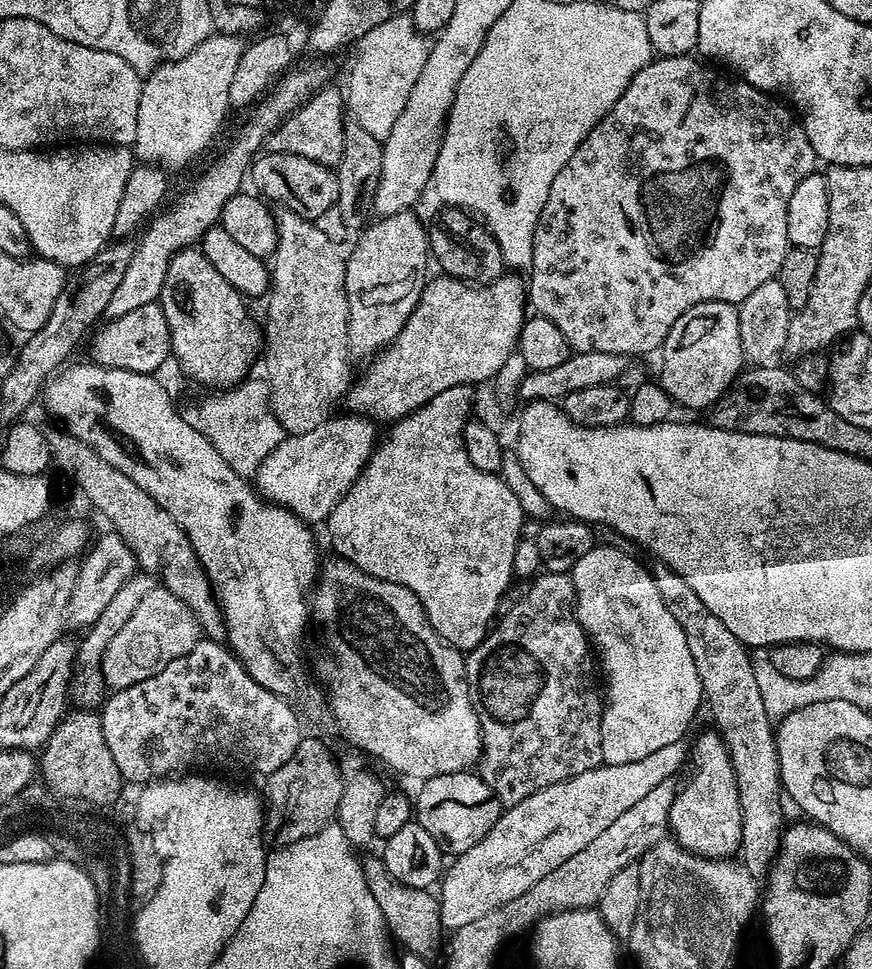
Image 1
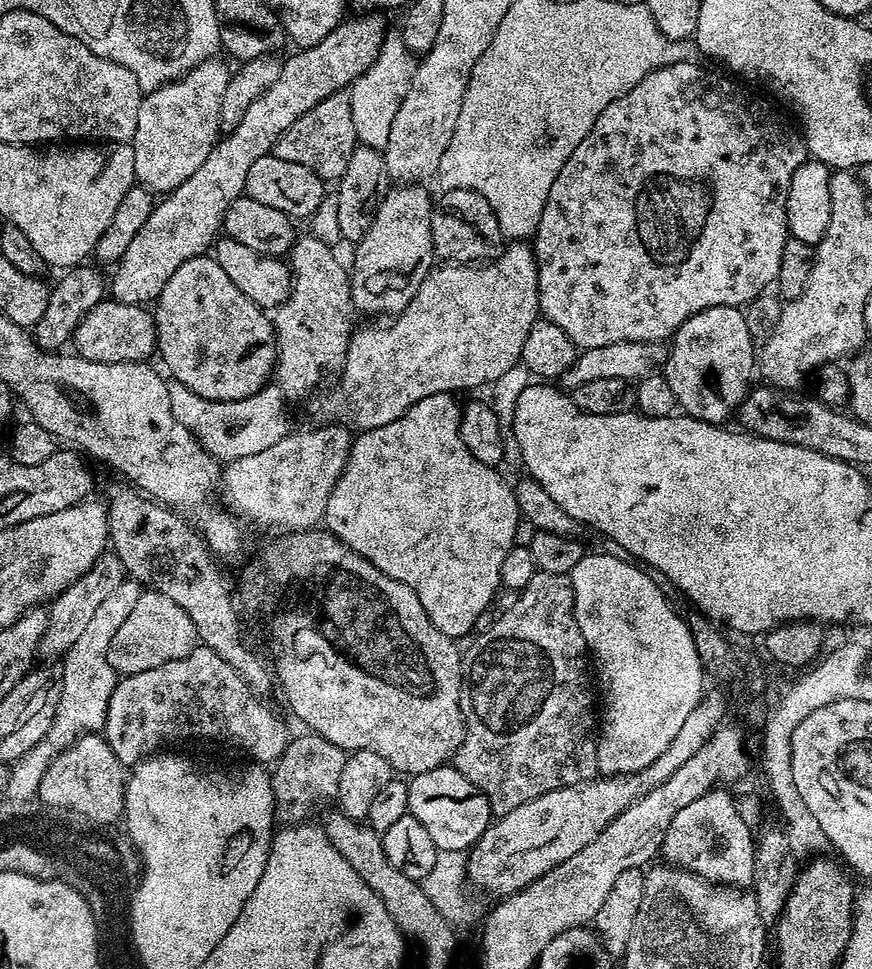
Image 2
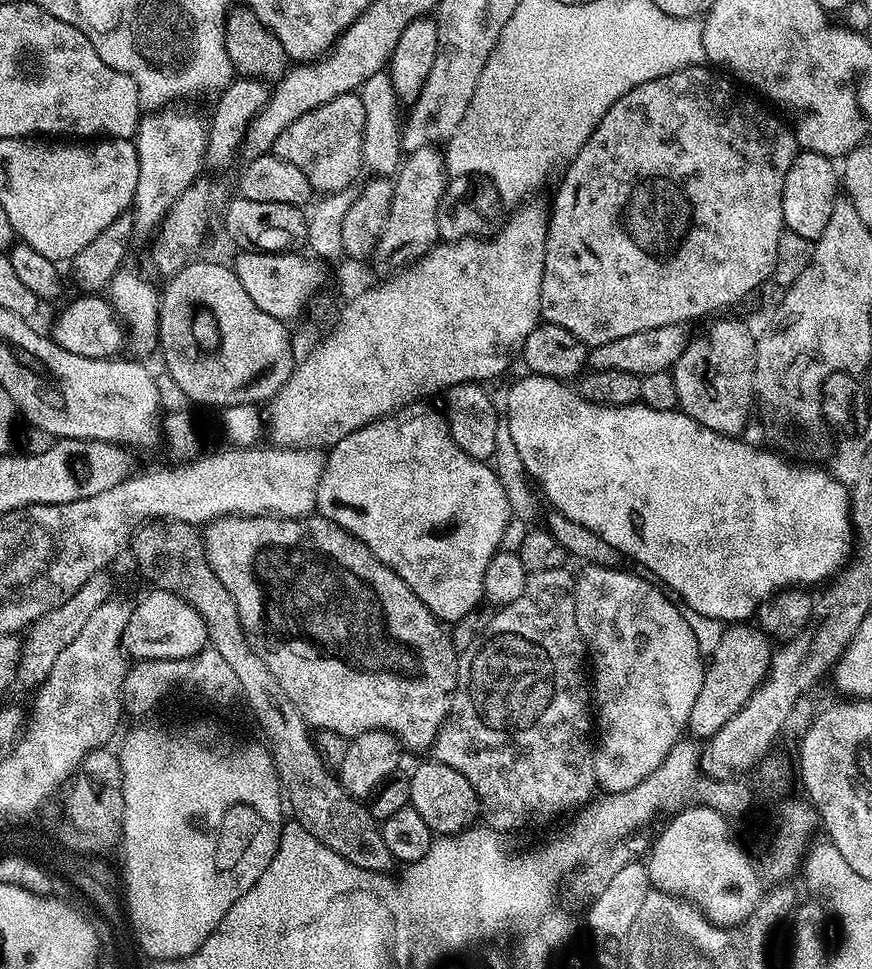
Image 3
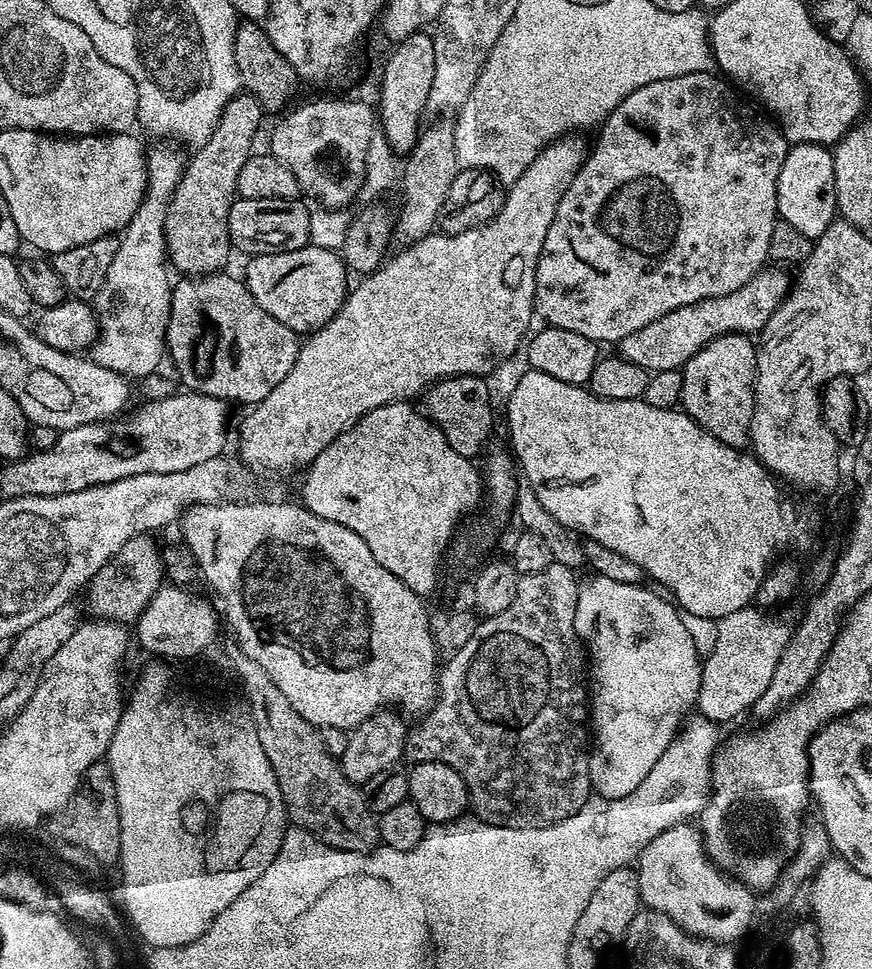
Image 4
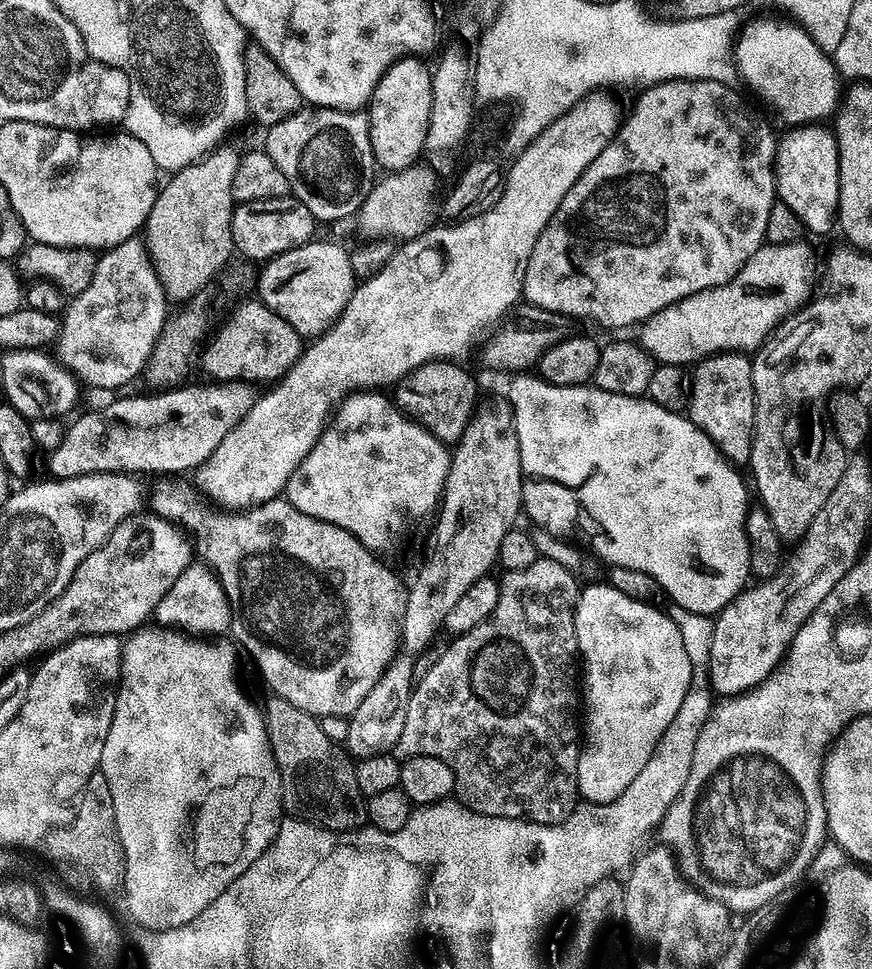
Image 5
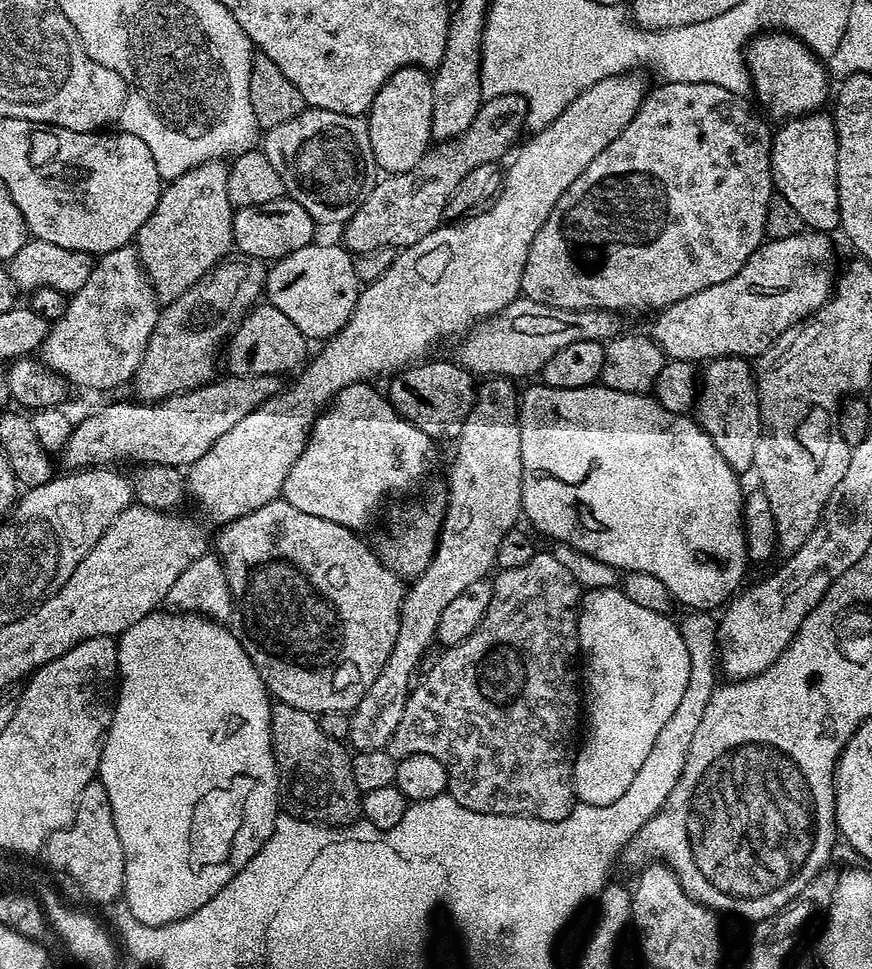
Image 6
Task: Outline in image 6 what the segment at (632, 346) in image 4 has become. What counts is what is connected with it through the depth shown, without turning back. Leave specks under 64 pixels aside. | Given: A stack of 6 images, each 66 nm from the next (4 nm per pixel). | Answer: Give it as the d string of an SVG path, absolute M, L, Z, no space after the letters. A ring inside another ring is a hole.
M805 230L797 234L794 238L782 238L781 240L768 240L757 248L756 253L745 262L742 270L738 270L738 274L734 274L734 278L730 278L726 282L718 282L706 286L702 290L698 290L698 294L690 294L686 298L682 298L673 304L665 304L655 313L656 321L652 324L650 335L652 340L658 347L664 351L668 360L686 360L689 362L707 362L709 360L719 360L722 356L738 356L741 358L758 358L766 349L772 345L788 328L792 328L795 324L811 316L812 313L820 309L827 302L830 293L834 288L834 276L832 280L832 244L827 235L823 232L815 230Z

